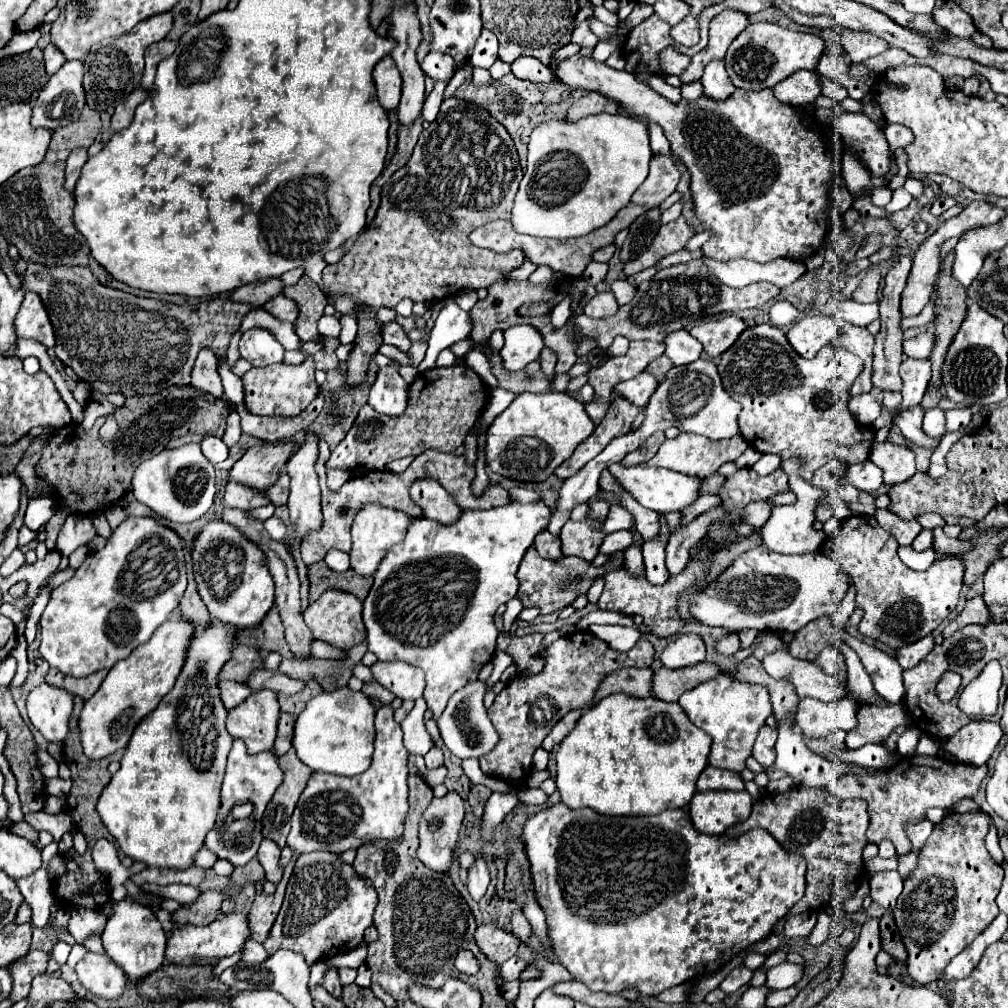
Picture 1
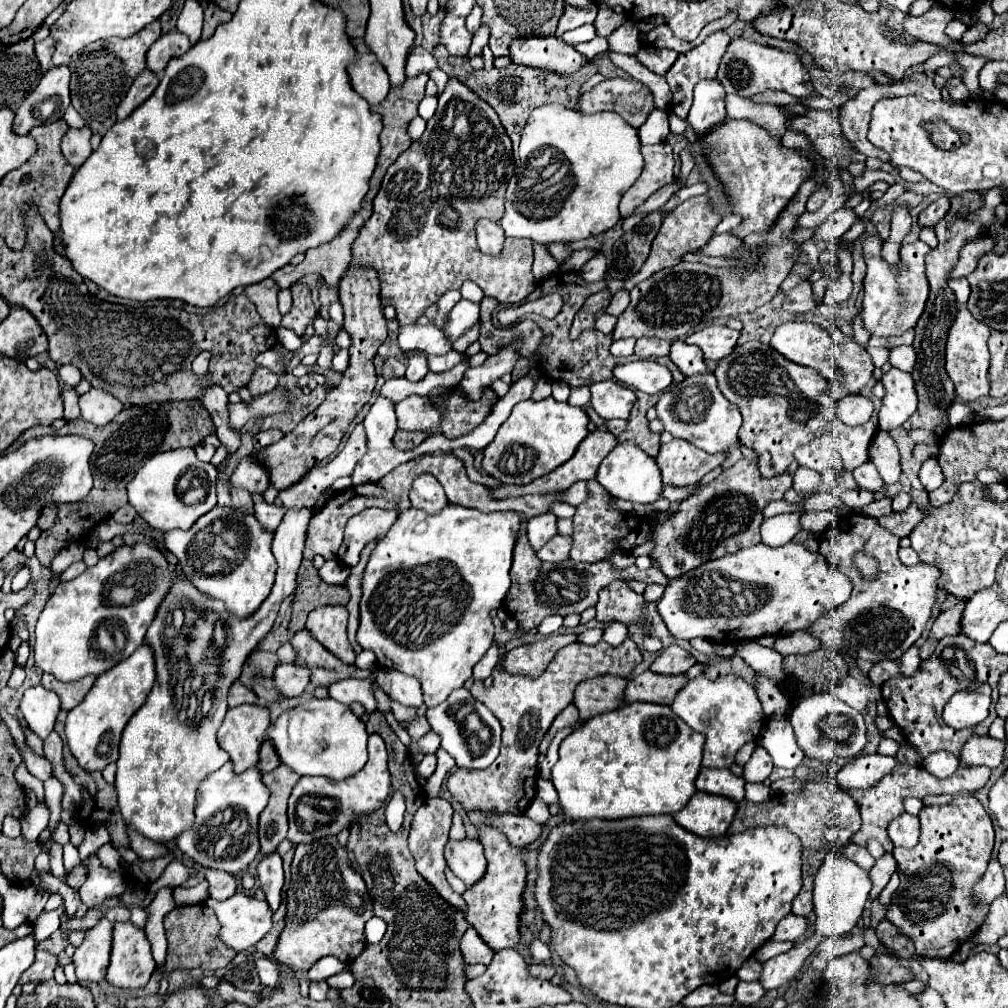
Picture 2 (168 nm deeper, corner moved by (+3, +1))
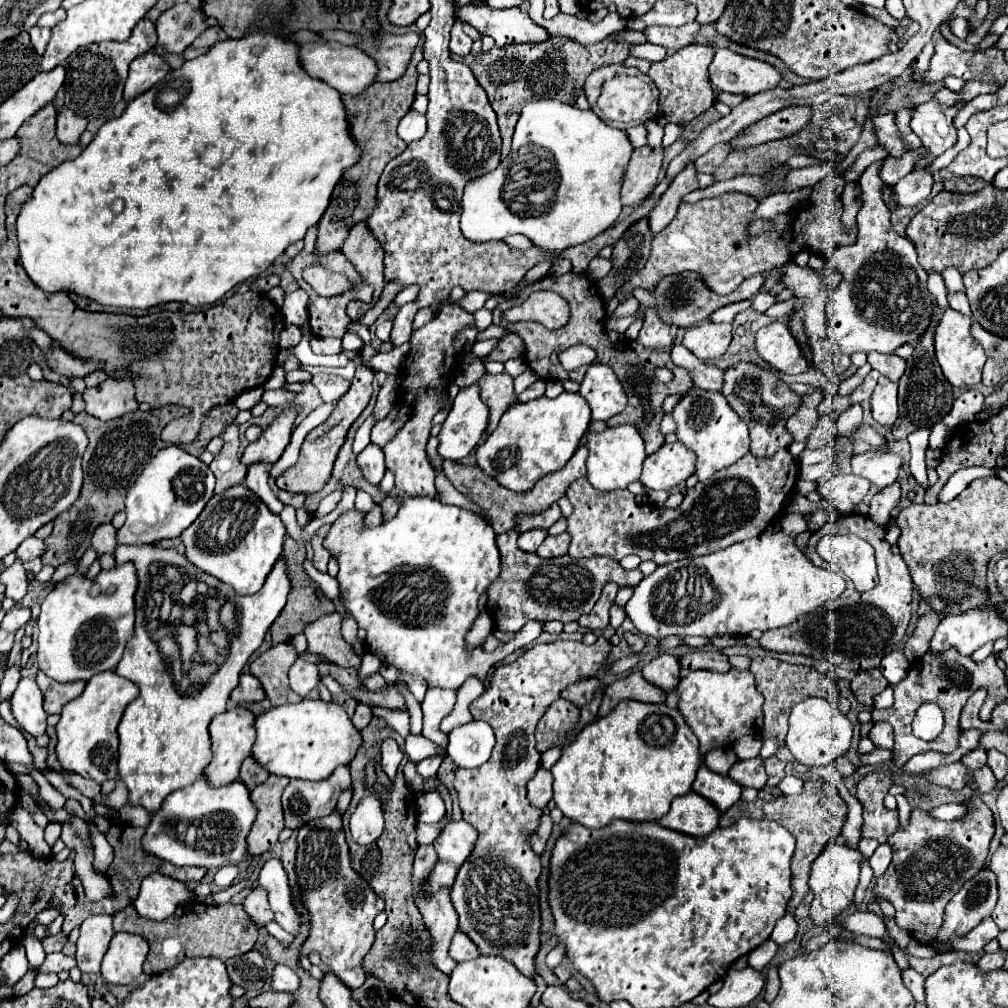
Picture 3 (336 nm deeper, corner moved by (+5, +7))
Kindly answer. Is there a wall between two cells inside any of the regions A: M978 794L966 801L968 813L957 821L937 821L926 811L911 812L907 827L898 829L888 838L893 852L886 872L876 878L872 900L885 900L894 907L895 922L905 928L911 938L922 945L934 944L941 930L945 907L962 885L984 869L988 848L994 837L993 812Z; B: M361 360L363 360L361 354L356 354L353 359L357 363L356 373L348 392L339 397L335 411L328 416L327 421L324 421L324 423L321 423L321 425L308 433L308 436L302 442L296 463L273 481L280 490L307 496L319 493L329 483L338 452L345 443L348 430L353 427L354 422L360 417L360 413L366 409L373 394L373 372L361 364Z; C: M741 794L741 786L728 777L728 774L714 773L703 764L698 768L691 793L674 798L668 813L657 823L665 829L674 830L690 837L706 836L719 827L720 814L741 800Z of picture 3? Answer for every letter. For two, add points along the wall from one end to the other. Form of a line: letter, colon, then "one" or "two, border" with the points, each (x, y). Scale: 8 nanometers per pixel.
A: one
B: one
C: two, border (692, 791), (705, 798), (721, 813)

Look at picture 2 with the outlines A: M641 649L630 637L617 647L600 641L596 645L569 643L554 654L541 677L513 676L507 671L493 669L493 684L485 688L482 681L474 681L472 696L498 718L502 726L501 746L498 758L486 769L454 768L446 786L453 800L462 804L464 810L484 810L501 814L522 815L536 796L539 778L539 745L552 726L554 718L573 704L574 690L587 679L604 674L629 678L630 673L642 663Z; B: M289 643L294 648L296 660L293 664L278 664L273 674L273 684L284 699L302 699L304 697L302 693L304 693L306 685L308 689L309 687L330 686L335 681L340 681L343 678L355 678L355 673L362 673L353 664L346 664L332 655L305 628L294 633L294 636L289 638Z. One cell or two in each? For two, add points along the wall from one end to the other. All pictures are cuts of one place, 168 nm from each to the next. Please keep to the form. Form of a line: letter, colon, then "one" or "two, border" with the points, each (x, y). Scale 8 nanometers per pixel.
A: one
B: two, border (293, 664), (303, 666), (309, 671), (310, 686)

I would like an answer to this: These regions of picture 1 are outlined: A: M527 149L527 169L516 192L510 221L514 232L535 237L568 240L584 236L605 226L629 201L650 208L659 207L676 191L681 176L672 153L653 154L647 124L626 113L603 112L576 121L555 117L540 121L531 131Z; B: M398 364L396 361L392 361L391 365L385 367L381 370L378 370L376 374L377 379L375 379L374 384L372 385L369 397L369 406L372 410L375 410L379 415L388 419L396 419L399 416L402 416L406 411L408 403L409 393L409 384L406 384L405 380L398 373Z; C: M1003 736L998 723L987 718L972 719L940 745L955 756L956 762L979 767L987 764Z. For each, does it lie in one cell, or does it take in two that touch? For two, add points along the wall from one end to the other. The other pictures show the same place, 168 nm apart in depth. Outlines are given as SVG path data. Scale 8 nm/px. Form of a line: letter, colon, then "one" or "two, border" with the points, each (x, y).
A: two, border (653, 154), (648, 161), (648, 172), (632, 193), (630, 201)
B: one
C: one

